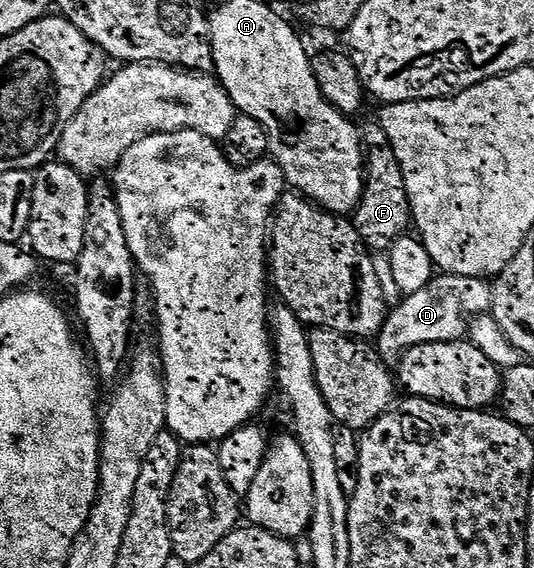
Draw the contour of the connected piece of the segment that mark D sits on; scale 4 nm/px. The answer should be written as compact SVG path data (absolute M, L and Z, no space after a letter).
M440 273L433 276L425 288L418 289L417 293L405 295L399 301L400 303L393 310L391 308L385 314L384 323L376 334L377 350L386 357L397 356L418 344L459 342L469 332L469 322L489 310L491 291L490 285L484 279Z

